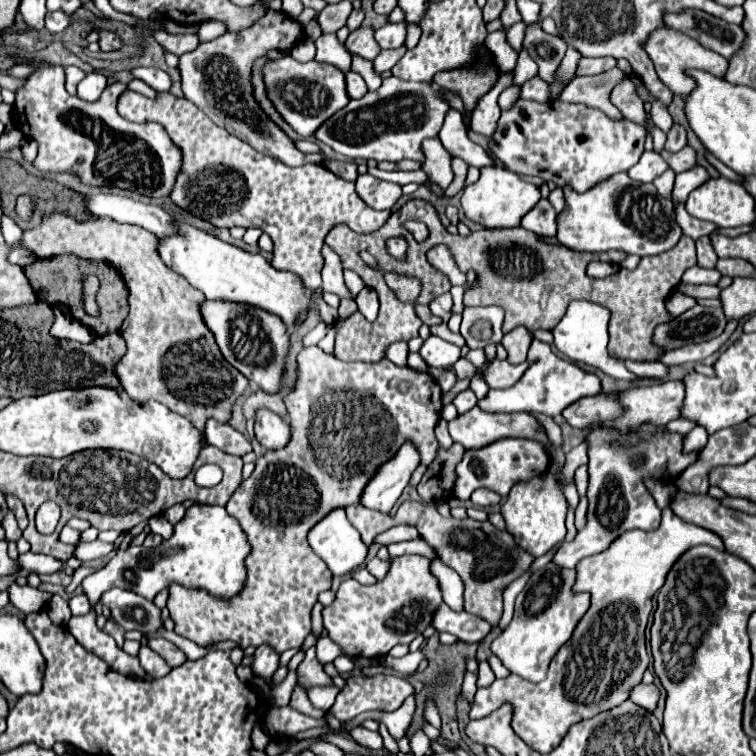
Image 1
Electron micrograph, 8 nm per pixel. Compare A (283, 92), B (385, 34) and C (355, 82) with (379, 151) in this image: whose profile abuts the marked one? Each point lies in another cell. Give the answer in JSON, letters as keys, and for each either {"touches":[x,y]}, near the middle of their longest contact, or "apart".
{"A":{"touches":[330,117]},"B":"apart","C":{"touches":[360,97]}}

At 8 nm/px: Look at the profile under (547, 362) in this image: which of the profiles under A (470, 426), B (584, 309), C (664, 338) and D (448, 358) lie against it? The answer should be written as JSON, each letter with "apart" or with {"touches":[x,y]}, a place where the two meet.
{"A":{"touches":[504,412]},"B":{"touches":[566,358]},"C":"apart","D":"apart"}

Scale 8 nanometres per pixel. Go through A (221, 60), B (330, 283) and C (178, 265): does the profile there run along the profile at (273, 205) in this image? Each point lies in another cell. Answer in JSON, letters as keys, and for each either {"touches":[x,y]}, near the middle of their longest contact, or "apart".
{"A":{"touches":[244,141]},"B":{"touches":[322,266]},"C":{"touches":[299,276]}}

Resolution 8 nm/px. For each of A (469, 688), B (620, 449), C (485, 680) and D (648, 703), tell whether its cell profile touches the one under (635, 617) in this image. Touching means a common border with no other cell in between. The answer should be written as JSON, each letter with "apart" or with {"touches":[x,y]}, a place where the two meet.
{"A":{"touches":[473,695]},"B":{"touches":[622,533]},"C":{"touches":[487,685]},"D":{"touches":[632,688]}}

